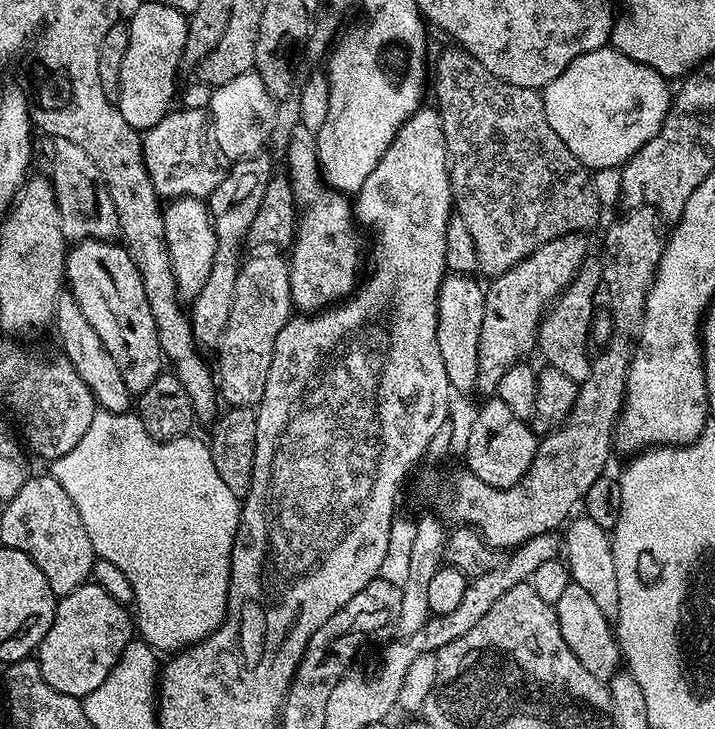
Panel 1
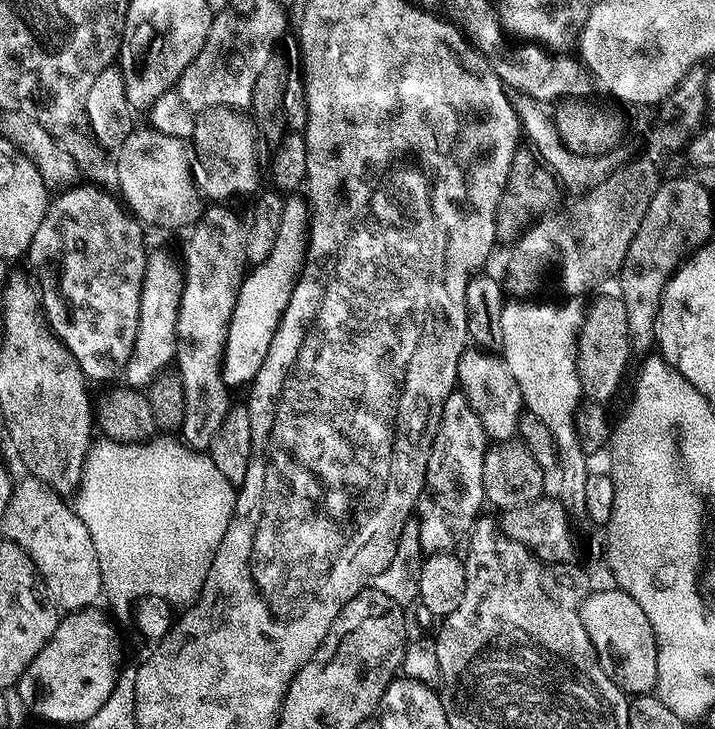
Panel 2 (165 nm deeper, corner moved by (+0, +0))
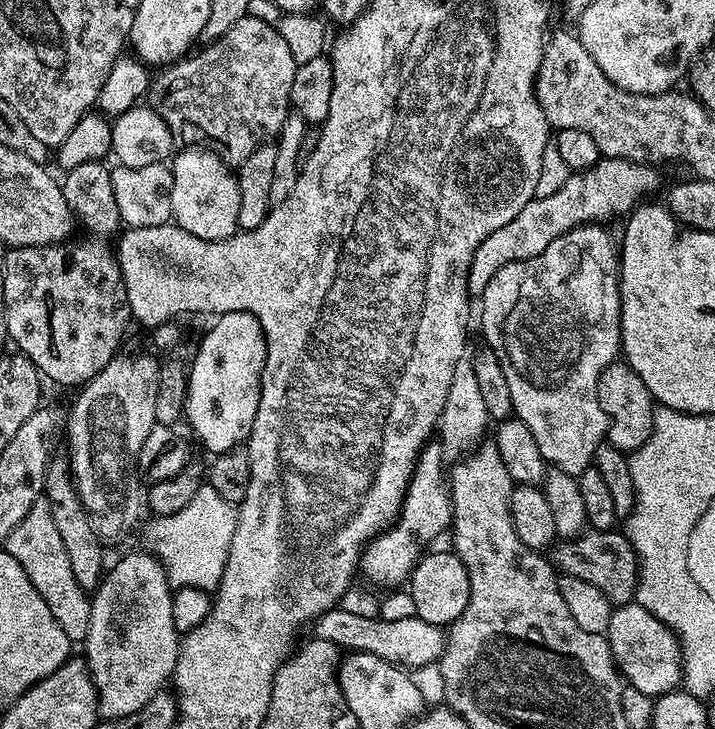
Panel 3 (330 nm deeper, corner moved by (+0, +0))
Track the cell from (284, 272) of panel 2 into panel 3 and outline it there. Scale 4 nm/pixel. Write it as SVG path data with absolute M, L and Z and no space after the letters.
M237 311L226 312L215 317L216 325L205 334L200 340L200 349L196 352L196 357L193 358L192 364L188 368L188 393L186 394L186 402L184 403L183 419L188 420L188 424L192 427L192 432L212 451L212 454L228 452L229 449L241 445L247 441L248 435L252 432L254 426L254 418L258 418L258 402L262 394L262 378L264 377L264 367L266 366L266 338L264 331L260 325L259 318L252 311Z

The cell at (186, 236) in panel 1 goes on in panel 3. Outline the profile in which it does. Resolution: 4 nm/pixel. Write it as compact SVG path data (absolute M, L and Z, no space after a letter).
M117 354L94 379L79 389L72 413L66 416L68 453L76 493L88 511L101 540L120 540L140 520L142 508L142 442L158 423L154 402L158 402L161 361L152 356Z

